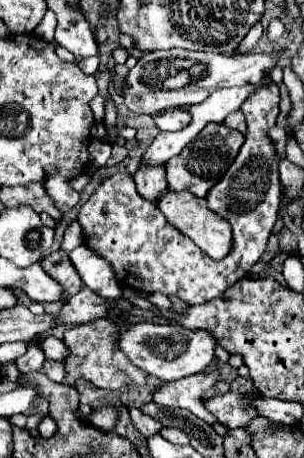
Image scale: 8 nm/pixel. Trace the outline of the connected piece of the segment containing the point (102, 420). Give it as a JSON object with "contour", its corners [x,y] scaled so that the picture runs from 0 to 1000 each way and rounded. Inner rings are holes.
{"contour":[[[336,891],[336,895],[309,895],[296,904],[296,926],[316,930],[322,939],[362,943],[362,939],[375,939],[375,921],[382,921],[382,895],[375,891]]]}

